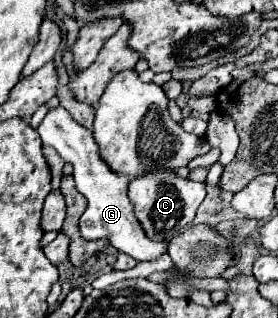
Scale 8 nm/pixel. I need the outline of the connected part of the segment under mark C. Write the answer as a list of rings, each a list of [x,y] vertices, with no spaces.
[[[153,170],[151,174],[145,174],[143,178],[131,180],[129,184],[129,200],[135,206],[135,216],[139,224],[143,226],[145,234],[151,240],[165,240],[169,242],[173,236],[177,236],[187,224],[193,222],[195,210],[205,198],[205,184],[183,180],[177,174],[171,174],[171,170]]]

